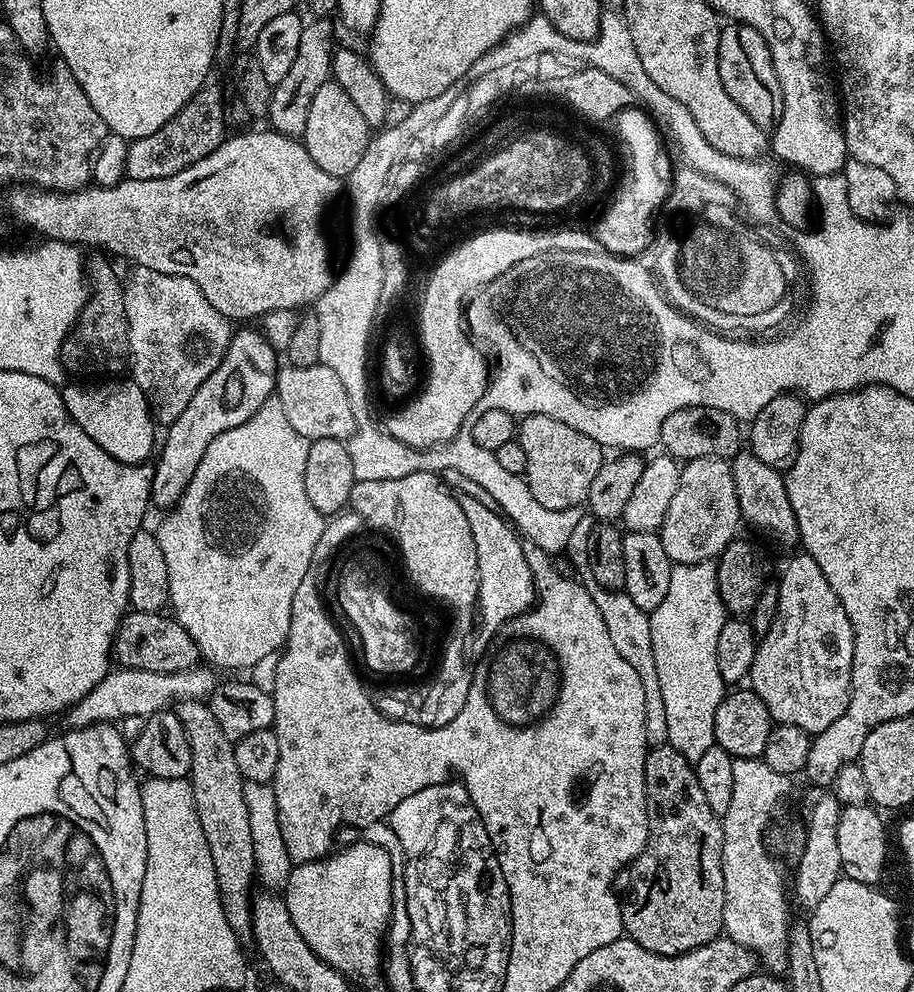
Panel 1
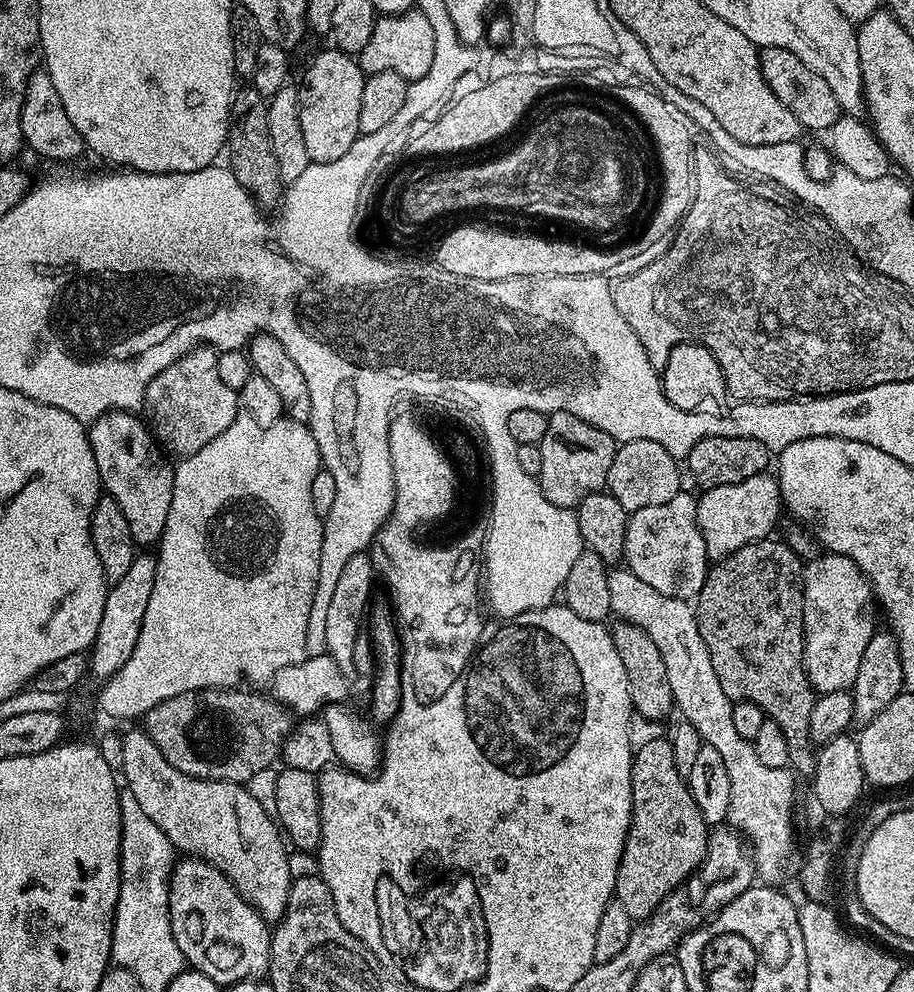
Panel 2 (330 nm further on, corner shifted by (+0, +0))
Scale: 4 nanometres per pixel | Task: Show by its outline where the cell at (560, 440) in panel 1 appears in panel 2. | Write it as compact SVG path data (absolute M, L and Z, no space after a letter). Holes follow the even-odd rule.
M553 412L549 415L546 434L540 443L542 470L538 483L542 494L554 506L575 509L582 498L601 491L608 483L610 462L614 462L617 441L610 434L598 430L589 420L574 418L574 414Z

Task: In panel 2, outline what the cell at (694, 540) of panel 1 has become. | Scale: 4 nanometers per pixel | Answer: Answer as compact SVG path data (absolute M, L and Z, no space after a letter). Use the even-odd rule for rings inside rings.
M688 490L680 491L670 502L662 502L662 506L646 506L642 510L631 513L626 526L626 546L623 563L629 572L633 572L646 586L654 586L658 594L666 594L670 598L695 601L703 588L704 580L710 569L710 557L706 550L706 542L702 538L702 530L696 517L697 497L691 496Z

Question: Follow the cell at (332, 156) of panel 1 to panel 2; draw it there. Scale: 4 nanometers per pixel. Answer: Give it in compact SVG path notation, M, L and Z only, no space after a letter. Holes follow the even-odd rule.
M328 46L308 64L304 77L298 80L300 89L300 117L302 139L306 142L306 154L313 164L338 162L360 136L358 114L362 111L362 86L365 73L355 55Z

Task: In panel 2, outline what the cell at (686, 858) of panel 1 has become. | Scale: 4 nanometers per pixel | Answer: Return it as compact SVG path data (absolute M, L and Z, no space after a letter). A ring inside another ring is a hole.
M671 739L654 740L634 752L630 786L632 817L618 866L614 896L622 902L622 906L626 906L626 914L630 914L633 921L639 922L655 912L657 906L699 868L708 852L710 825L702 818L702 810L698 810L694 802L686 777L678 774L678 766L674 766L674 746Z

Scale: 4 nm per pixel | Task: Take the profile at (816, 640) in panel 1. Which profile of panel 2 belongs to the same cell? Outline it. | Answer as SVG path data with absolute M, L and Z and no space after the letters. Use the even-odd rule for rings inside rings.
M825 551L803 565L804 664L817 693L851 689L870 638L878 631L878 604L868 579L850 558Z

